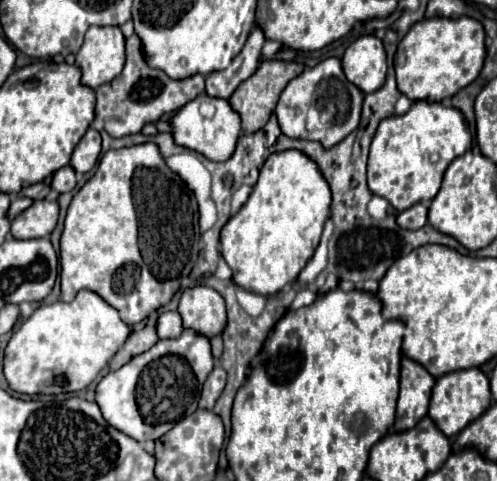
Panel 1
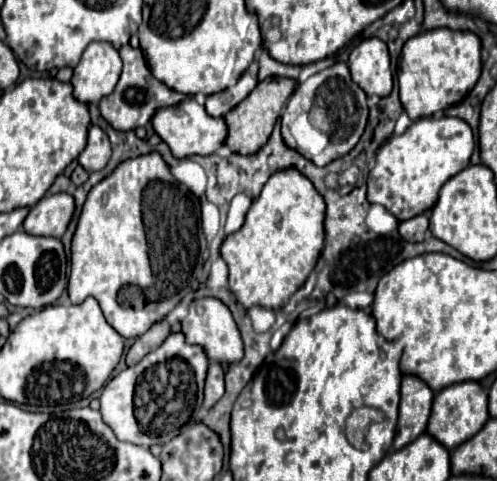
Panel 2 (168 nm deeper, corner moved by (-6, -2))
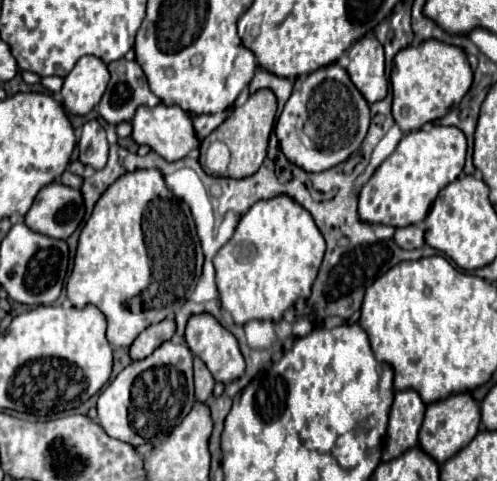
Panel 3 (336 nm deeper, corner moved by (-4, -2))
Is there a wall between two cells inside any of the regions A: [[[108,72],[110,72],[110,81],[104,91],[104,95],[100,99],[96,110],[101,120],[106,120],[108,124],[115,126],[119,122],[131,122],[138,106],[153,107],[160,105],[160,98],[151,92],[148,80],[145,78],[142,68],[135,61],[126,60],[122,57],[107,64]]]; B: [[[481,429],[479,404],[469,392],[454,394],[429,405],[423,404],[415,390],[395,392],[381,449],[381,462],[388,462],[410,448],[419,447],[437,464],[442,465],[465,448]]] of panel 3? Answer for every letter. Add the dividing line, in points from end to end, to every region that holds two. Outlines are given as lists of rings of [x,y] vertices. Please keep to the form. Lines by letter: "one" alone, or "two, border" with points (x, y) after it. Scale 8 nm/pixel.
A: one
B: two, border (427, 405), (418, 431), (417, 446)

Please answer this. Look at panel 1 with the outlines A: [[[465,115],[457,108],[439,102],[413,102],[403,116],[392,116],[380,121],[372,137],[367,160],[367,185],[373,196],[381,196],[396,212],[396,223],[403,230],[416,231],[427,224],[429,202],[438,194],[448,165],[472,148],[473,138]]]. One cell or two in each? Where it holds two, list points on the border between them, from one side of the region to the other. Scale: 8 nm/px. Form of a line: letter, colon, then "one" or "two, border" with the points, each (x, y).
A: two, border (427, 206), (424, 203), (418, 202), (396, 213)

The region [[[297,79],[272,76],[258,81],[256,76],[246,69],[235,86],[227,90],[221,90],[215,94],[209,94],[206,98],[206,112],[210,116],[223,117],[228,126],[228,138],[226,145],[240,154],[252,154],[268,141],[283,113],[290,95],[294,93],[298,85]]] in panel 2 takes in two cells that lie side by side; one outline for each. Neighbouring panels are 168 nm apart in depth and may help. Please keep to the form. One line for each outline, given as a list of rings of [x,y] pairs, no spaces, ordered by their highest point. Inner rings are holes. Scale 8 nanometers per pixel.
[[[246,69],[235,86],[208,95],[205,104],[207,114],[215,117],[224,117],[227,112],[233,110],[234,106],[242,102],[256,88],[258,82],[256,76],[252,76],[250,70]]]
[[[272,76],[259,81],[256,88],[223,117],[228,126],[226,145],[240,154],[252,154],[264,146],[298,83],[297,79],[280,76]]]

